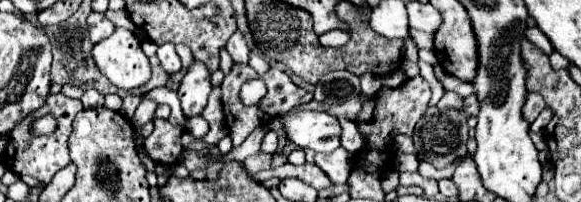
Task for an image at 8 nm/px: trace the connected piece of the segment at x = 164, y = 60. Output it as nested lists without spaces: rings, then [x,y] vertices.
[[[163,43],[163,45],[157,49],[157,57],[159,57],[163,69],[165,69],[169,75],[181,69],[181,59],[179,59],[173,43]]]

